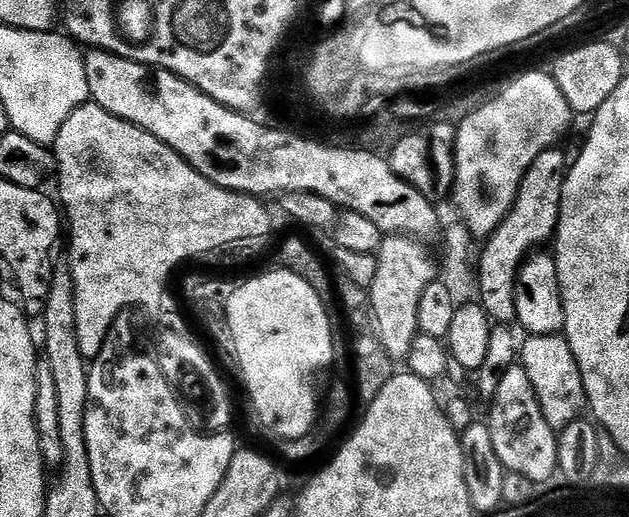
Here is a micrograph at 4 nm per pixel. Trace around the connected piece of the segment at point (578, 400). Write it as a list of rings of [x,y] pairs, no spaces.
[[[528,335],[526,339],[527,341],[524,344],[522,341],[518,349],[517,360],[525,370],[525,374],[529,374],[529,382],[533,382],[533,390],[537,394],[541,414],[545,414],[545,422],[549,422],[551,428],[570,429],[576,423],[574,420],[585,412],[588,402],[581,370],[577,366],[577,358],[573,358],[573,350],[569,346],[566,335]]]

